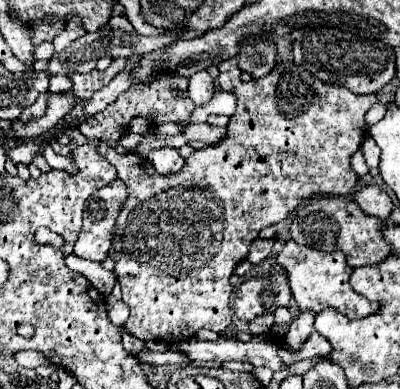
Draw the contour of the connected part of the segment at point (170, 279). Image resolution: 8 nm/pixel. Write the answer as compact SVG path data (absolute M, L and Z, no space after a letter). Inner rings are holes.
M225 60L221 62L219 68L219 86L223 90L233 90L237 92L239 96L239 102L237 102L237 112L231 116L229 124L227 124L227 138L217 142L217 144L211 144L203 150L197 150L195 154L191 154L185 162L185 168L173 176L161 176L153 170L153 166L149 164L149 160L145 160L143 156L139 154L117 154L115 148L111 148L107 142L101 142L99 144L99 152L117 168L117 176L127 184L127 200L117 216L117 228L115 228L115 236L113 236L113 244L111 244L111 250L109 250L109 256L113 258L115 262L115 274L119 278L119 284L121 284L121 290L123 290L123 302L131 308L131 316L129 320L125 322L125 330L129 334L133 334L135 338L139 340L161 340L161 342L167 342L169 340L181 340L181 338L189 338L193 336L197 330L201 328L207 328L207 330L213 330L213 332L223 332L229 324L231 324L231 308L229 308L229 298L231 298L231 292L233 292L233 286L229 284L229 278L235 270L235 266L245 260L247 256L247 250L249 250L249 244L251 240L257 238L257 234L275 224L277 220L283 220L289 216L289 212L299 204L301 198L309 198L311 194L315 192L323 192L323 194L337 194L337 196L343 196L343 194L349 194L353 192L359 176L351 170L351 156L359 150L359 146L363 144L365 136L367 136L367 124L365 124L365 114L367 110L377 102L377 96L375 94L367 94L367 96L357 96L349 90L345 90L343 86L339 84L325 84L325 82L319 82L315 76L309 76L309 72L303 68L303 66L297 66L293 64L291 60L285 60L281 64L277 64L273 68L273 72L269 72L267 76L259 78L259 80L251 80L251 82L243 82L241 80L241 70L237 68L237 64L233 64L231 60Z

